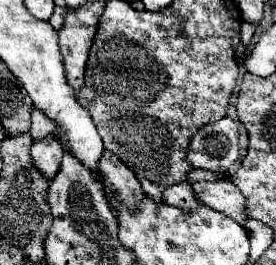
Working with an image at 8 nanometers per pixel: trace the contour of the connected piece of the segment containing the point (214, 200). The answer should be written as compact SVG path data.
M228 177L218 181L198 181L192 183L192 189L204 205L224 213L226 217L242 225L246 225L246 221L250 219L246 215L246 197L238 191L238 187Z

